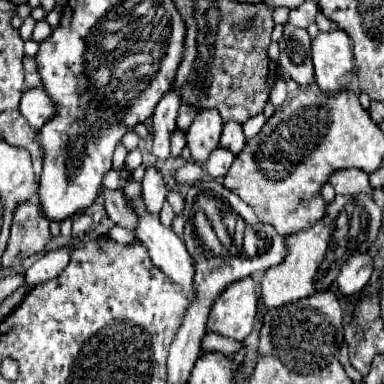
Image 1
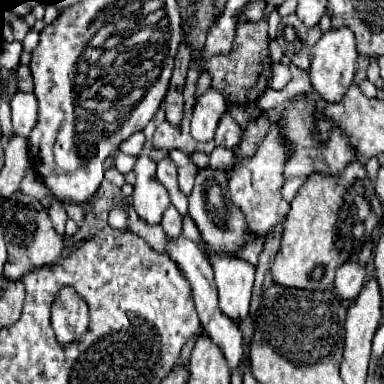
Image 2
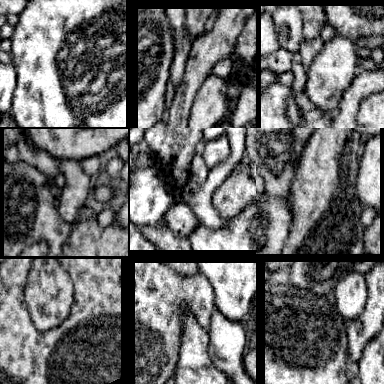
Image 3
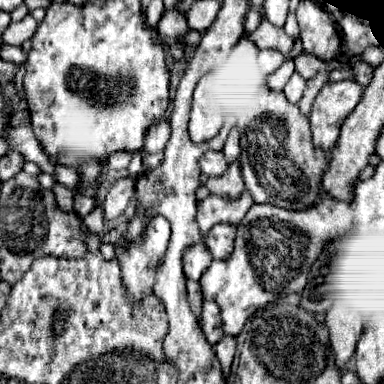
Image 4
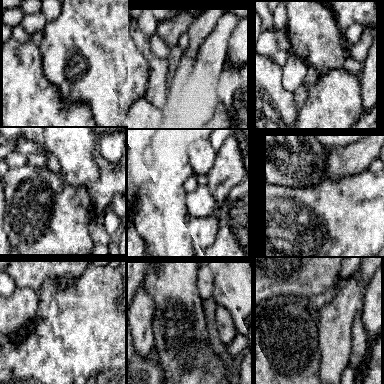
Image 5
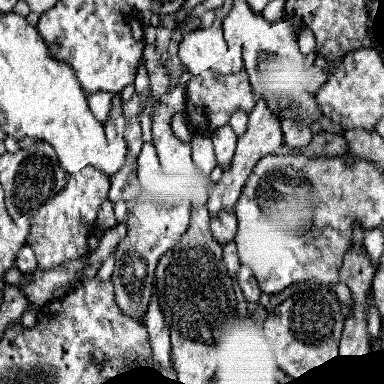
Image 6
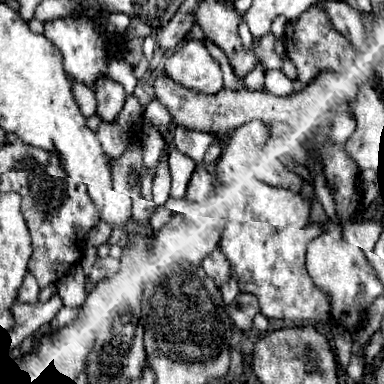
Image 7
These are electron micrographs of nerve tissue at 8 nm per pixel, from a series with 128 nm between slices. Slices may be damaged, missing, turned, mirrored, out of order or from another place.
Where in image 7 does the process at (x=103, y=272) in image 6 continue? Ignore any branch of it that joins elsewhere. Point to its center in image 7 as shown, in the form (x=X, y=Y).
(x=66, y=316)

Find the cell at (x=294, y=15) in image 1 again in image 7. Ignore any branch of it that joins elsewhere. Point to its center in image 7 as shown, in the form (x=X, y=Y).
(x=314, y=46)

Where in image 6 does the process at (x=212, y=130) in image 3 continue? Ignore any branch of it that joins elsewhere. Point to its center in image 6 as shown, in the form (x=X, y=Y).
(x=224, y=141)

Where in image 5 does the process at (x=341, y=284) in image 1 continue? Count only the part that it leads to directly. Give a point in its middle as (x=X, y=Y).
(x=336, y=319)

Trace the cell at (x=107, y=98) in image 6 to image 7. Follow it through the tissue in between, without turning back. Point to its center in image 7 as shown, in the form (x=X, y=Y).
(x=84, y=96)

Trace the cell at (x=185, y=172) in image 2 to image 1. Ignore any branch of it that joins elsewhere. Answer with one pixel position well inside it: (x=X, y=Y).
(x=165, y=116)

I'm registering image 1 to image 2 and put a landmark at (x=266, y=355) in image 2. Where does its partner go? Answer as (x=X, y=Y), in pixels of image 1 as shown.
(x=267, y=363)

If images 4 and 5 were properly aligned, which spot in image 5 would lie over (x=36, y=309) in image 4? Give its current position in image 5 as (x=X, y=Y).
(x=45, y=312)

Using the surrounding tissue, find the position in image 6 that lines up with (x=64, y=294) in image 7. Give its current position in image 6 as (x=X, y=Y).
(x=75, y=271)

